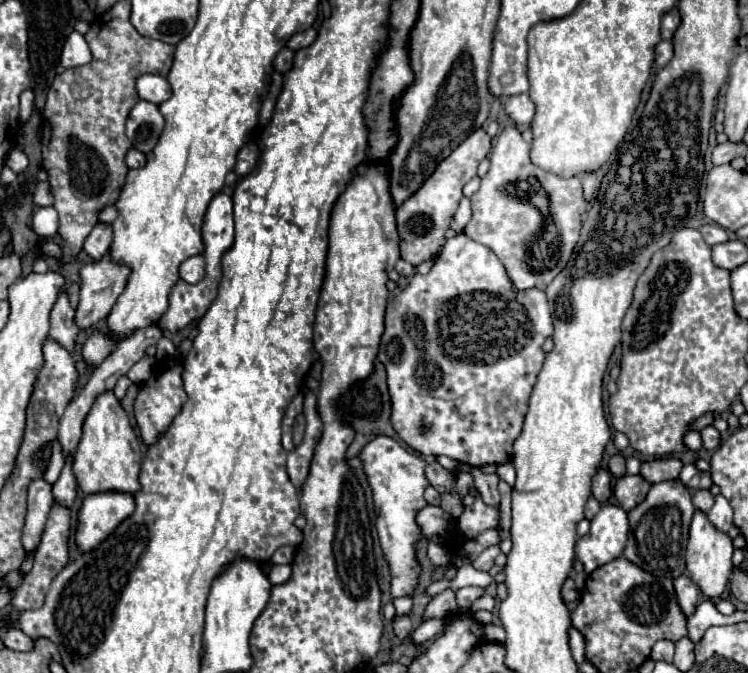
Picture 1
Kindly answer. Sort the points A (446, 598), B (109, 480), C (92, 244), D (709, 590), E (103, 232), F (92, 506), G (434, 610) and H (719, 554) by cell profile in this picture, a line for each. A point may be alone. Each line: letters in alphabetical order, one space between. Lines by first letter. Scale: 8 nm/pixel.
A G
B
C E
D H
F

